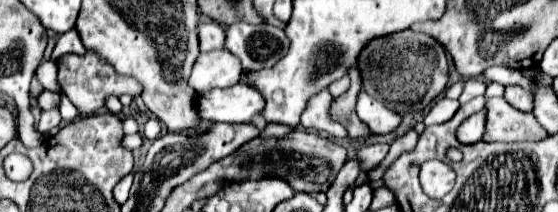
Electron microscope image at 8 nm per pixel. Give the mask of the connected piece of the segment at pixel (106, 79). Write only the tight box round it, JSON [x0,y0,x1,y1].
[58,51,142,115]

